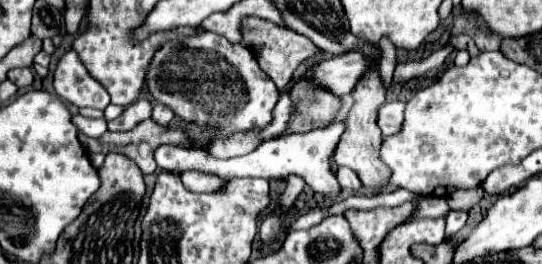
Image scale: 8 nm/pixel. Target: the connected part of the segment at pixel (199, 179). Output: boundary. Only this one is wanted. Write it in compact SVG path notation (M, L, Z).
M184 171L180 173L182 183L196 193L204 193L204 191L216 191L220 189L226 181L222 181L220 177L214 175L206 175L206 173L198 173L198 171Z

